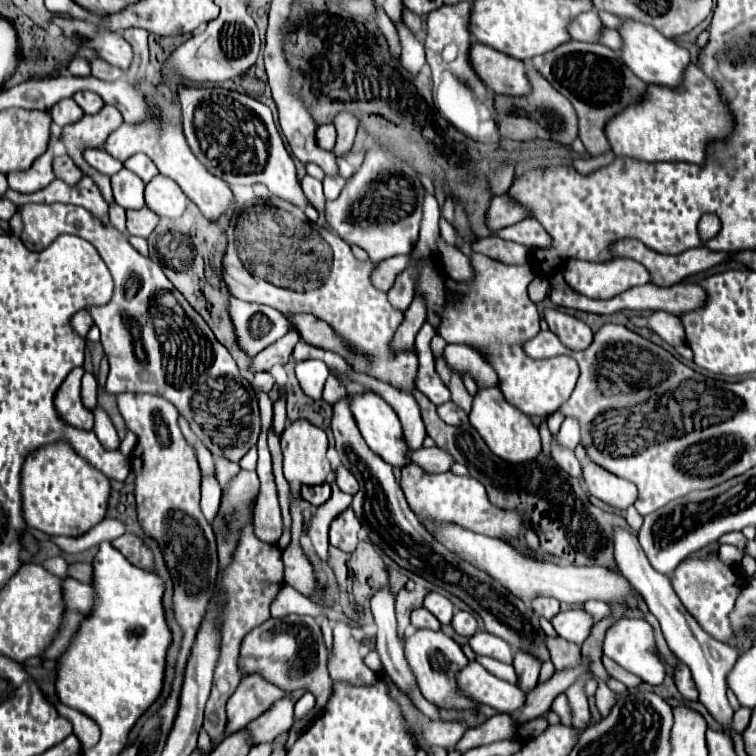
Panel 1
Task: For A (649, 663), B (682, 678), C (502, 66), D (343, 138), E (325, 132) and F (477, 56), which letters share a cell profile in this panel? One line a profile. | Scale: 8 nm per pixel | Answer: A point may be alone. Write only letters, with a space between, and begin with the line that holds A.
A
B
C F
D
E

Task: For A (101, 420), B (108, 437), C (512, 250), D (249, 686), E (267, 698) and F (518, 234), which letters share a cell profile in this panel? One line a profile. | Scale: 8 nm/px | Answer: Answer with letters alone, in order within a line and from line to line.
A B
C
D E
F

